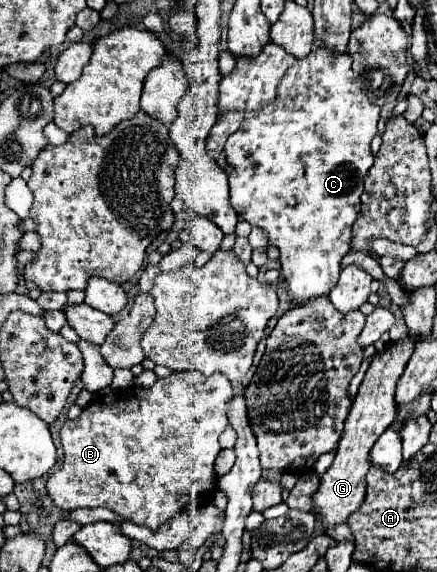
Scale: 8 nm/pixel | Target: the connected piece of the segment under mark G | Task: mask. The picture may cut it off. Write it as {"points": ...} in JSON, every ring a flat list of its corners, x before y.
{"points":[[407,335,399,339,397,343,391,343,385,351,377,353,365,373,365,379,359,387,359,393,351,405,351,411,347,415,345,431,339,441,339,451,333,461,333,465,321,475,321,485,317,493,313,495,315,499,315,515,323,521,323,527,327,529,329,525,337,525,347,521,347,517,359,509,359,505,365,499,365,487,367,487,367,471,371,469,369,463,369,453,371,447,375,445,375,439,389,429,395,421,395,385,407,365,407,359,411,357,415,349,415,337]]}

